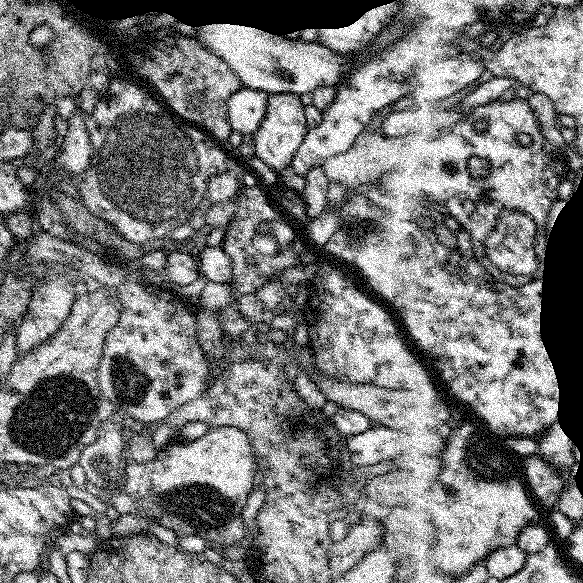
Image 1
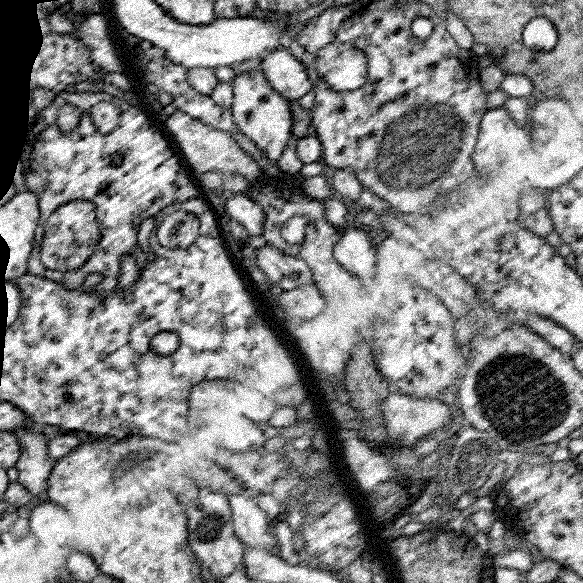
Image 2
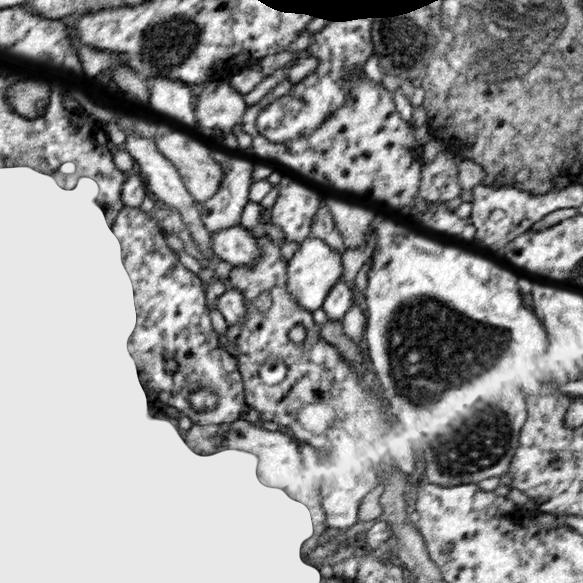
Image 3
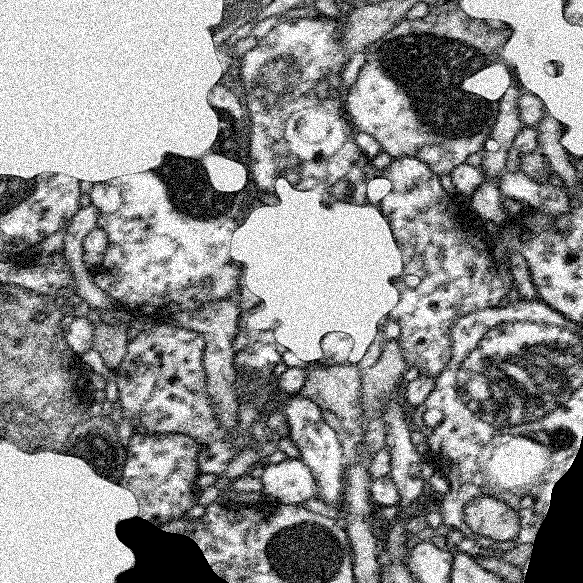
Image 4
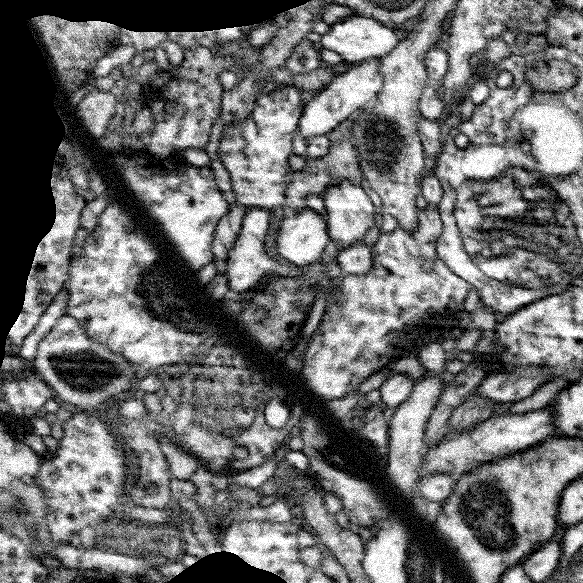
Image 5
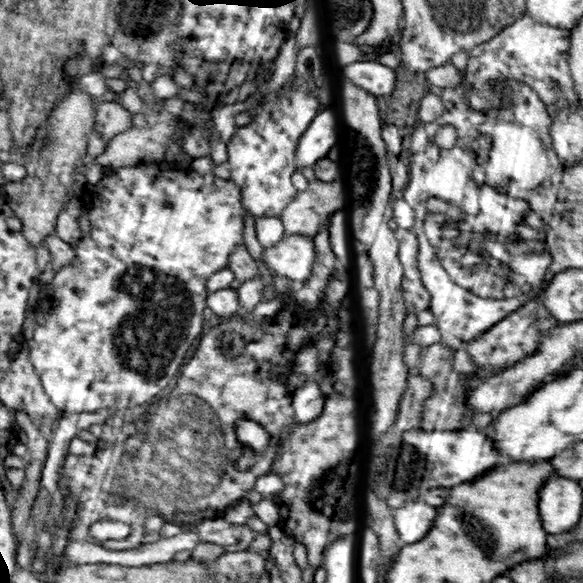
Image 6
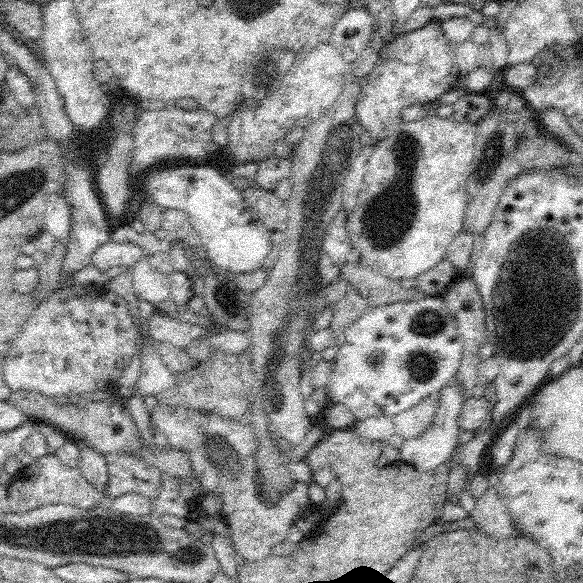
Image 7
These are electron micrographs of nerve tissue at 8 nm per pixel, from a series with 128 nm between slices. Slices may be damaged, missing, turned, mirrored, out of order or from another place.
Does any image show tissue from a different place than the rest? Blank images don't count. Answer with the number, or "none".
7

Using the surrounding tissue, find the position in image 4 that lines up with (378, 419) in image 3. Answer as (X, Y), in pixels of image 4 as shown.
(258, 112)

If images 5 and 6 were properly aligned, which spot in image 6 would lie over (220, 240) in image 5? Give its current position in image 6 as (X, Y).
(230, 250)

